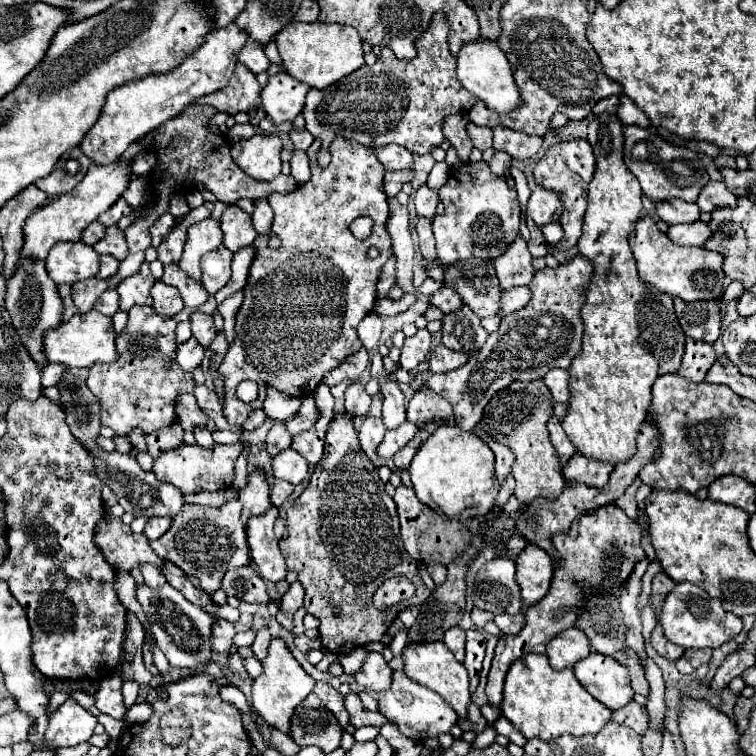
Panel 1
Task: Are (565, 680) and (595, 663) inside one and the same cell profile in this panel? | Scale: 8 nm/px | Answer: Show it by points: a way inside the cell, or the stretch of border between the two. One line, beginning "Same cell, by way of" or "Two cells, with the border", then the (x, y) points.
Two cells, with the border (573, 668), (579, 683), (597, 701), (600, 701), (613, 711)

